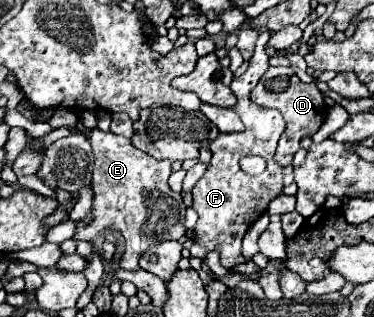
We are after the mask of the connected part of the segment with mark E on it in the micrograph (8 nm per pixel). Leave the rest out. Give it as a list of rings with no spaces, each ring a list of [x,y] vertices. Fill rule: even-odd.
[[[92,129],[92,135],[90,135],[90,141],[92,141],[92,149],[94,149],[94,181],[92,181],[92,189],[94,189],[94,207],[92,207],[92,213],[94,213],[94,221],[92,221],[92,223],[90,223],[90,225],[82,225],[82,223],[78,223],[78,233],[76,233],[76,237],[74,237],[74,239],[68,239],[68,241],[64,241],[64,243],[62,243],[62,245],[60,245],[60,249],[62,249],[62,253],[74,253],[74,251],[76,251],[76,241],[88,241],[88,242],[90,242],[90,241],[92,241],[92,240],[93,240],[93,239],[94,239],[94,238],[95,238],[95,237],[97,237],[97,235],[98,235],[98,234],[99,234],[99,235],[100,235],[100,234],[102,234],[102,233],[103,233],[103,232],[104,232],[104,231],[105,231],[105,230],[106,230],[106,229],[112,229],[112,231],[118,231],[118,233],[120,233],[120,235],[122,235],[122,237],[124,237],[124,239],[126,239],[126,251],[124,251],[124,257],[122,257],[122,261],[120,261],[120,267],[124,267],[124,269],[128,269],[128,271],[134,271],[134,269],[138,269],[138,259],[140,259],[140,253],[144,253],[144,249],[148,249],[148,245],[152,245],[152,243],[154,243],[154,241],[162,241],[162,239],[164,239],[164,237],[172,237],[172,239],[180,239],[180,237],[182,237],[182,235],[184,235],[184,233],[186,233],[186,229],[184,229],[184,225],[182,225],[182,221],[184,221],[184,217],[186,217],[186,205],[184,205],[184,201],[182,201],[182,195],[180,195],[180,193],[176,193],[176,191],[172,191],[172,189],[170,189],[170,185],[168,185],[168,177],[170,177],[170,173],[172,173],[172,169],[170,169],[170,161],[168,161],[168,159],[164,159],[164,161],[156,161],[156,159],[152,159],[152,157],[148,157],[148,155],[146,155],[146,153],[140,153],[140,151],[138,151],[138,149],[136,149],[136,147],[134,147],[134,145],[132,145],[132,143],[130,143],[130,139],[128,139],[128,137],[122,137],[122,135],[114,135],[114,133],[102,133],[102,131],[100,131],[100,129]],[[128,221],[142,221],[142,223],[140,223],[140,225],[136,225],[136,227],[132,227],[132,229],[130,229],[130,231],[132,231],[132,235],[128,235]],[[148,229],[156,229],[156,231],[160,231],[160,233],[162,233],[162,235],[160,235],[160,237],[162,237],[162,239],[152,239],[152,237],[150,237],[150,235],[148,235]]]

